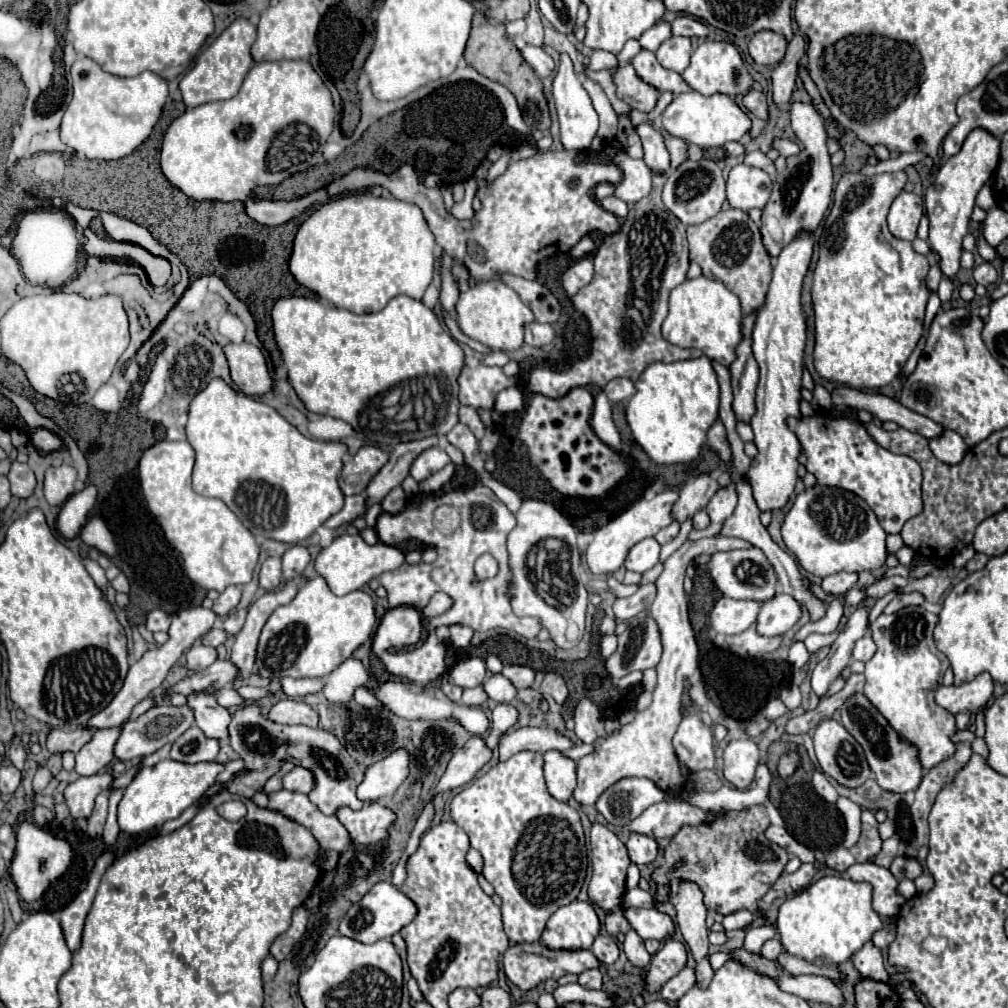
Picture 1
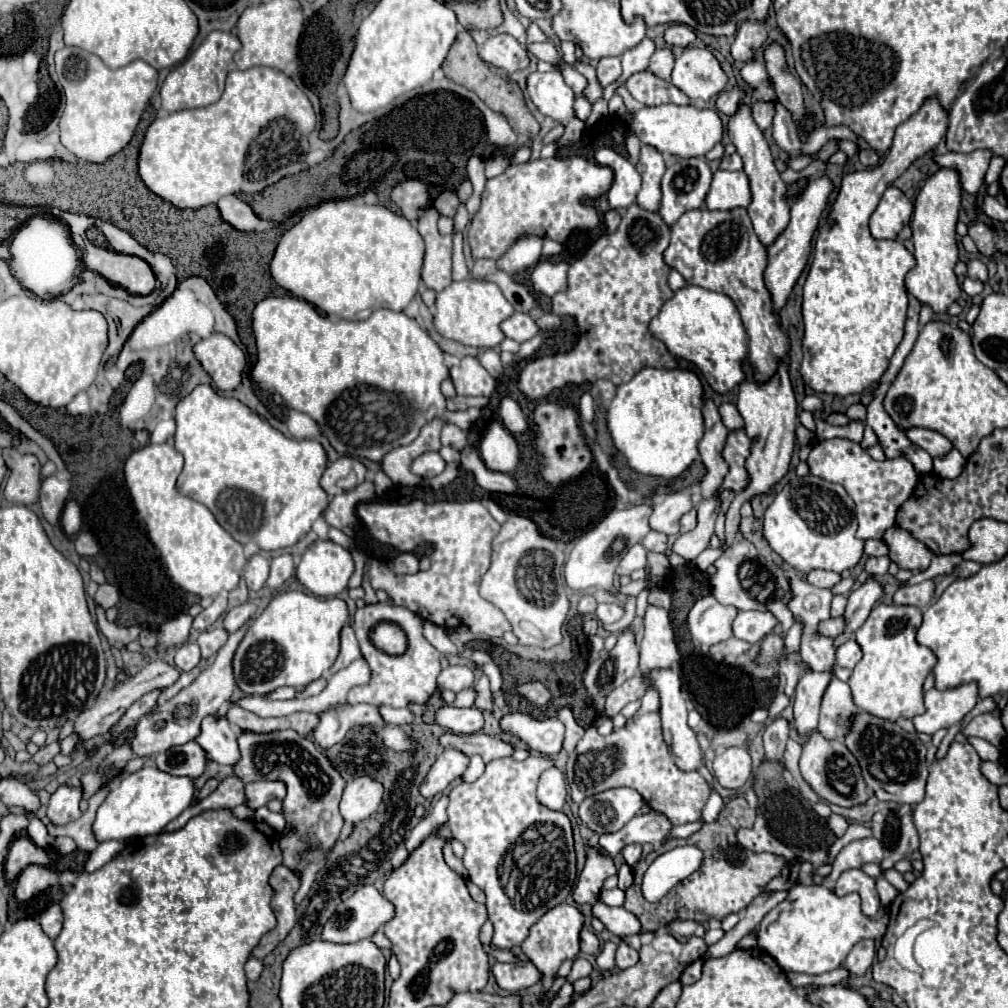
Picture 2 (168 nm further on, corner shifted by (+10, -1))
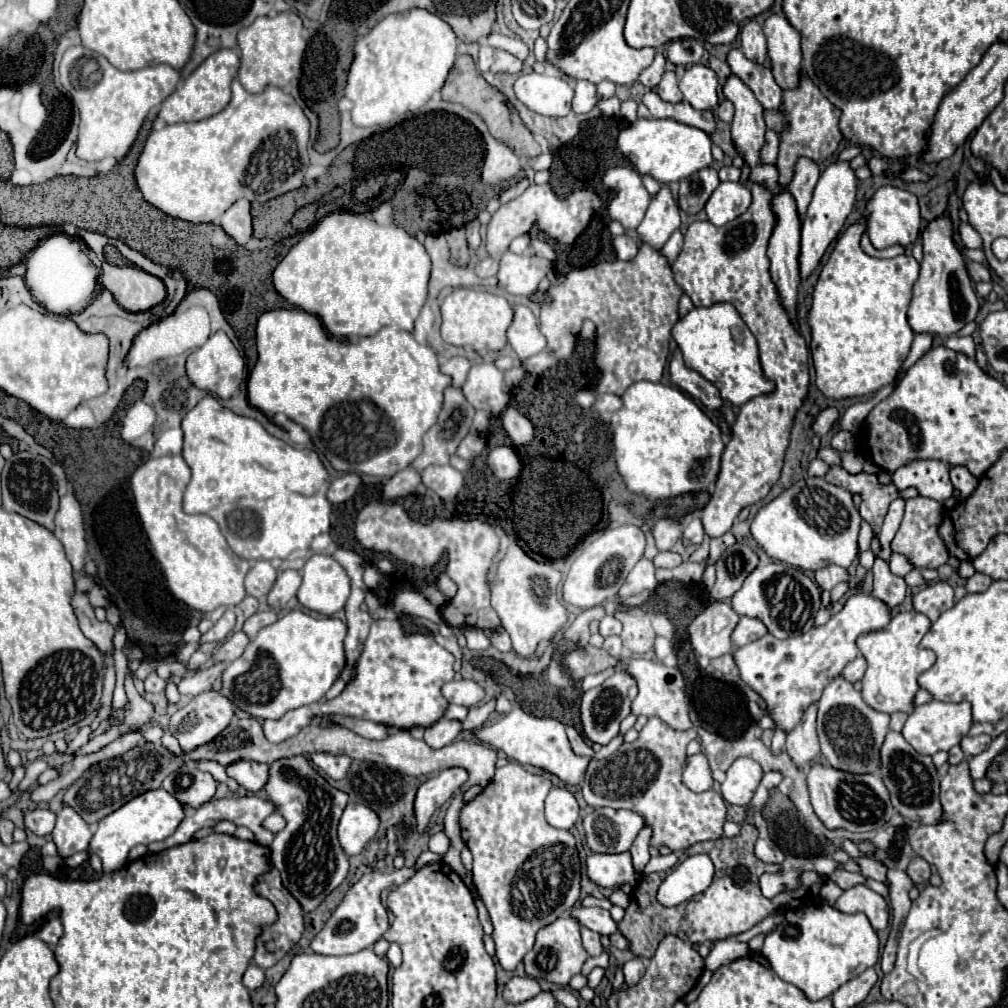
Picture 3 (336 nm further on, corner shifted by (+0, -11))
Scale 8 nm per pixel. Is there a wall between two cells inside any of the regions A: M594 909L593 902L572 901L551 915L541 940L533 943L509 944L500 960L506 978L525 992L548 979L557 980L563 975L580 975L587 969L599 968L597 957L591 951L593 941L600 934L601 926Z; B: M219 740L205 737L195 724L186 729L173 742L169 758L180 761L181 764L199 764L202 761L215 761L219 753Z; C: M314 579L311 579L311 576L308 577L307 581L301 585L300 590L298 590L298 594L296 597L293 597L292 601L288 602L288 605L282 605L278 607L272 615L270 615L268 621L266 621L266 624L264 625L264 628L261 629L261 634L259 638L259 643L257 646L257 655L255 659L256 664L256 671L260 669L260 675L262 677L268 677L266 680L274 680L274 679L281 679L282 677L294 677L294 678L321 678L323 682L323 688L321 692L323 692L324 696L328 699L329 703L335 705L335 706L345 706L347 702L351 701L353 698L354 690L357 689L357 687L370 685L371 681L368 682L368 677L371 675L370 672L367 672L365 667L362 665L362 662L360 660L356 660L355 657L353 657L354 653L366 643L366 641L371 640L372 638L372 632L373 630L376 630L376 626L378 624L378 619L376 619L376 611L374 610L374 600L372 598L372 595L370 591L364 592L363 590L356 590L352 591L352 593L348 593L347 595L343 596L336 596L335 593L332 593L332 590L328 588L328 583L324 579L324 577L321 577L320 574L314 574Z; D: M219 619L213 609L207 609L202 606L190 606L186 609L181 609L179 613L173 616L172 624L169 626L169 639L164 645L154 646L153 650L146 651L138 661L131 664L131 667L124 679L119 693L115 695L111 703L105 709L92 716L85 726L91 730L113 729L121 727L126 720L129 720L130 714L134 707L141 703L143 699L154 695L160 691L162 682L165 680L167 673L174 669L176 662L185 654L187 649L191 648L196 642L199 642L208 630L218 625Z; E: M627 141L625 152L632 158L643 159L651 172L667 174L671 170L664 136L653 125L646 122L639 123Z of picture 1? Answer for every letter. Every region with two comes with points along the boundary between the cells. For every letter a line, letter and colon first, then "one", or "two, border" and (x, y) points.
A: two, border (541, 940), (545, 946), (550, 948), (590, 949)
B: one
C: two, border (352, 656), (346, 658), (321, 678)
D: one
E: two, border (633, 134), (636, 134), (640, 139), (643, 158)

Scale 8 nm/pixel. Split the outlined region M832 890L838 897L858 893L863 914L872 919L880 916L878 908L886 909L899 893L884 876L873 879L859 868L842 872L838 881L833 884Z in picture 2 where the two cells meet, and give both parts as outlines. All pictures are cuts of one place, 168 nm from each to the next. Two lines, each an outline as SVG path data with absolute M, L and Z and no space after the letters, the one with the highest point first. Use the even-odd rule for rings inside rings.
M851 869L842 872L838 881L832 886L834 894L838 897L850 893L858 893L861 898L861 909L865 916L875 919L880 916L878 908L882 910L881 901L876 891L875 879L867 876L861 869Z
M880 875L879 878L876 878L875 883L882 908L886 909L899 892L892 884L890 884L890 882L888 882L888 880L886 880L886 878L884 878L884 876Z

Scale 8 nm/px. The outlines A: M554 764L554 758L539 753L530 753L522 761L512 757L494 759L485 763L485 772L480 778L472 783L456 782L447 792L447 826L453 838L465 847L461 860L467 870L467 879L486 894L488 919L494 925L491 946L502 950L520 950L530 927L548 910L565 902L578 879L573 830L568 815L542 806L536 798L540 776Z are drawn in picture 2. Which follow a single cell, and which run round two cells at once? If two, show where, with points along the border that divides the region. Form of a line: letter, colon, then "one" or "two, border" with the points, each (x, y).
A: one

